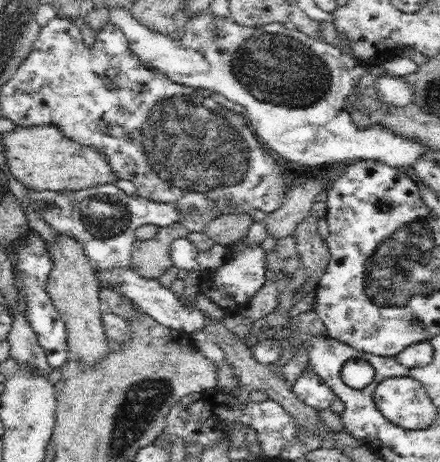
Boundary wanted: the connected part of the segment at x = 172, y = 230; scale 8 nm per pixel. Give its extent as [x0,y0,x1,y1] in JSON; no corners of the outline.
[131,223,188,279]

